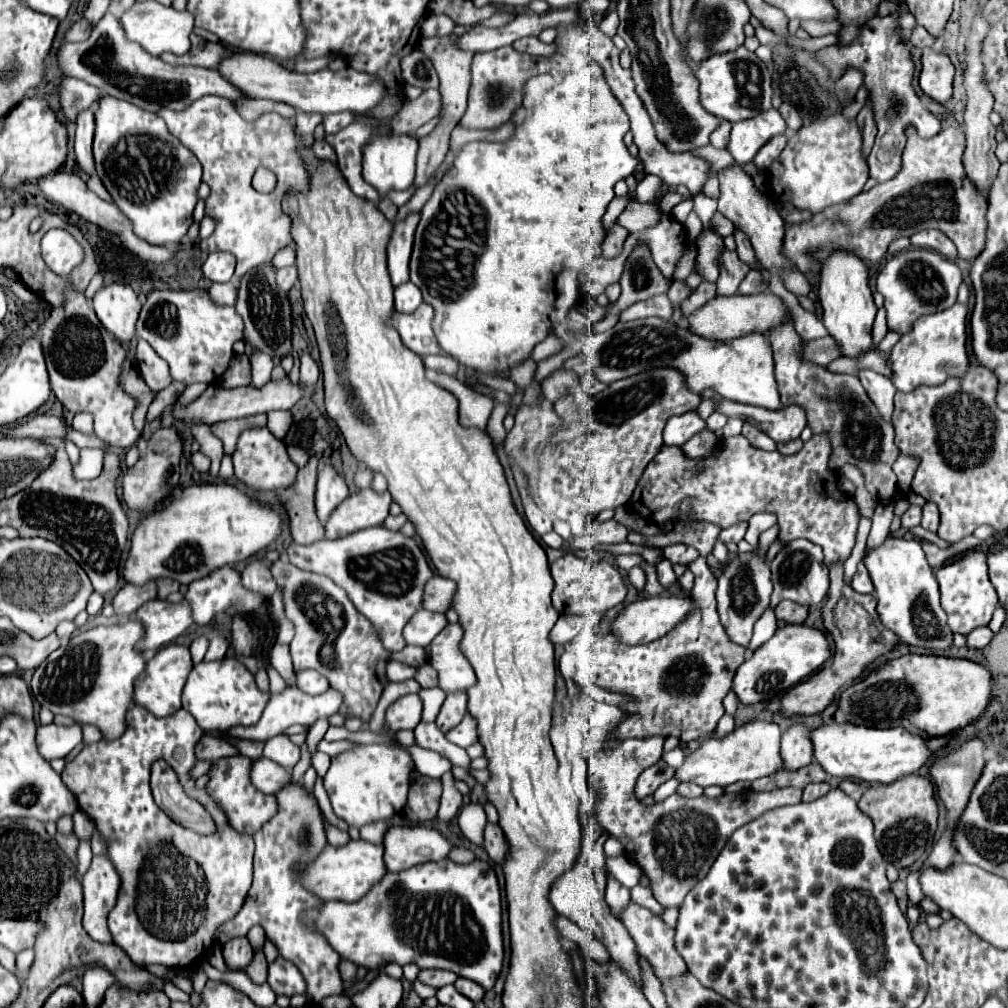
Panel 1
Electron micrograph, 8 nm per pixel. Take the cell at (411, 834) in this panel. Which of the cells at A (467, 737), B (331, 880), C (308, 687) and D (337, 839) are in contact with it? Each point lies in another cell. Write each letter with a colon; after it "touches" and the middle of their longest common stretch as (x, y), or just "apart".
A: apart
B: touches (383, 859)
C: apart
D: apart

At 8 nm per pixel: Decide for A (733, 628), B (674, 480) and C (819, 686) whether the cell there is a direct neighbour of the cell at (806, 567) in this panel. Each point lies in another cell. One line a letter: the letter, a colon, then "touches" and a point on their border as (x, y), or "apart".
A: touches (771, 582)
B: touches (811, 542)
C: touches (828, 575)

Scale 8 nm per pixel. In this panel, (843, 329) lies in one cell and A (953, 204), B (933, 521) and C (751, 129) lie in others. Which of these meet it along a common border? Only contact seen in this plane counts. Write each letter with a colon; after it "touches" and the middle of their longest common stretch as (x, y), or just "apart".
A: touches (845, 249)
B: apart
C: apart

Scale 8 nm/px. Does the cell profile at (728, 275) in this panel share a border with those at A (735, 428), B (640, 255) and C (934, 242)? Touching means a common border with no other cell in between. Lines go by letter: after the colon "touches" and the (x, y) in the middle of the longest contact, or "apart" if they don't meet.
A: apart
B: apart
C: apart

